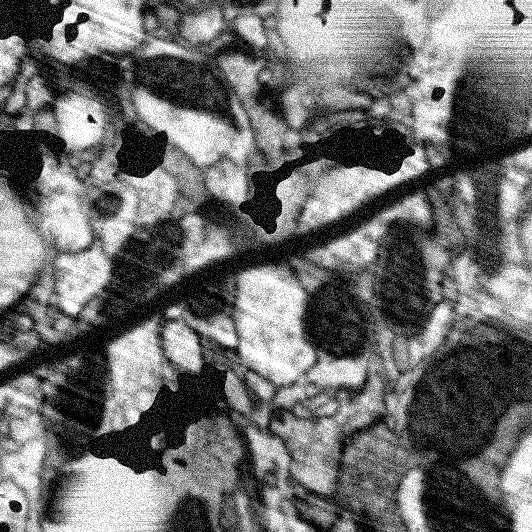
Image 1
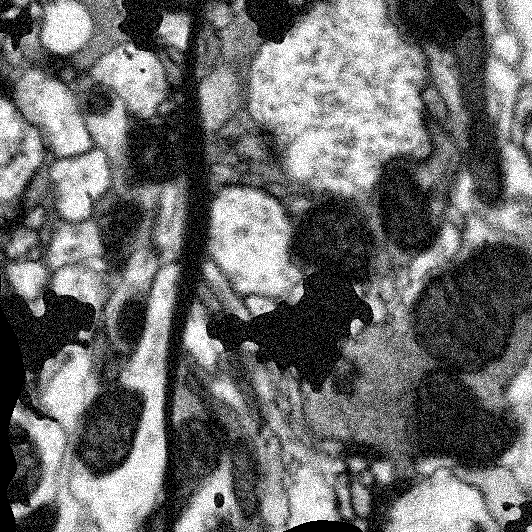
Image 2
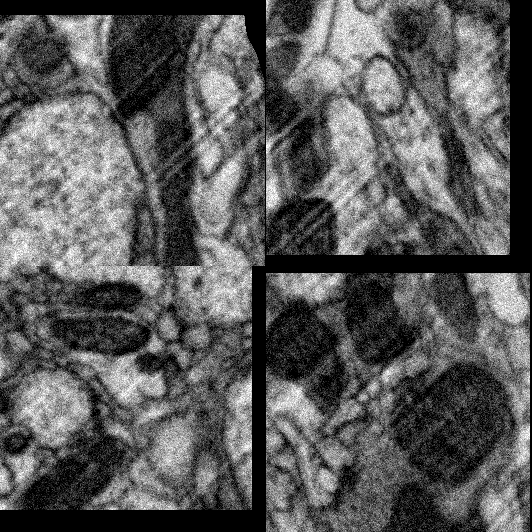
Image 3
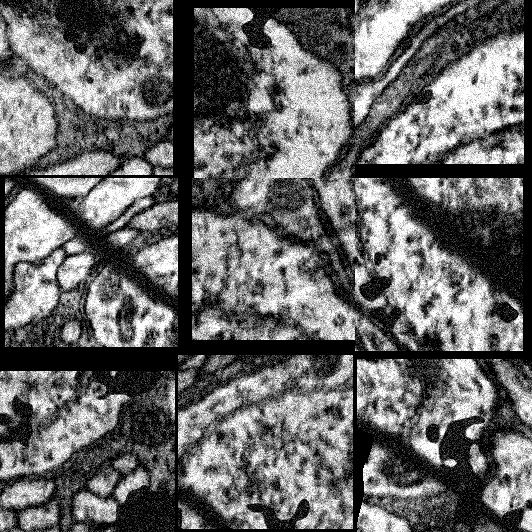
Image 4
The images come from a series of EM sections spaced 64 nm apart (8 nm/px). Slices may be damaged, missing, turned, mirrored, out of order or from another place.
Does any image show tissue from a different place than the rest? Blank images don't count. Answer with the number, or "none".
4

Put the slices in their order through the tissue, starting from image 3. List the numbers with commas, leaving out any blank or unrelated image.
3, 2, 1

